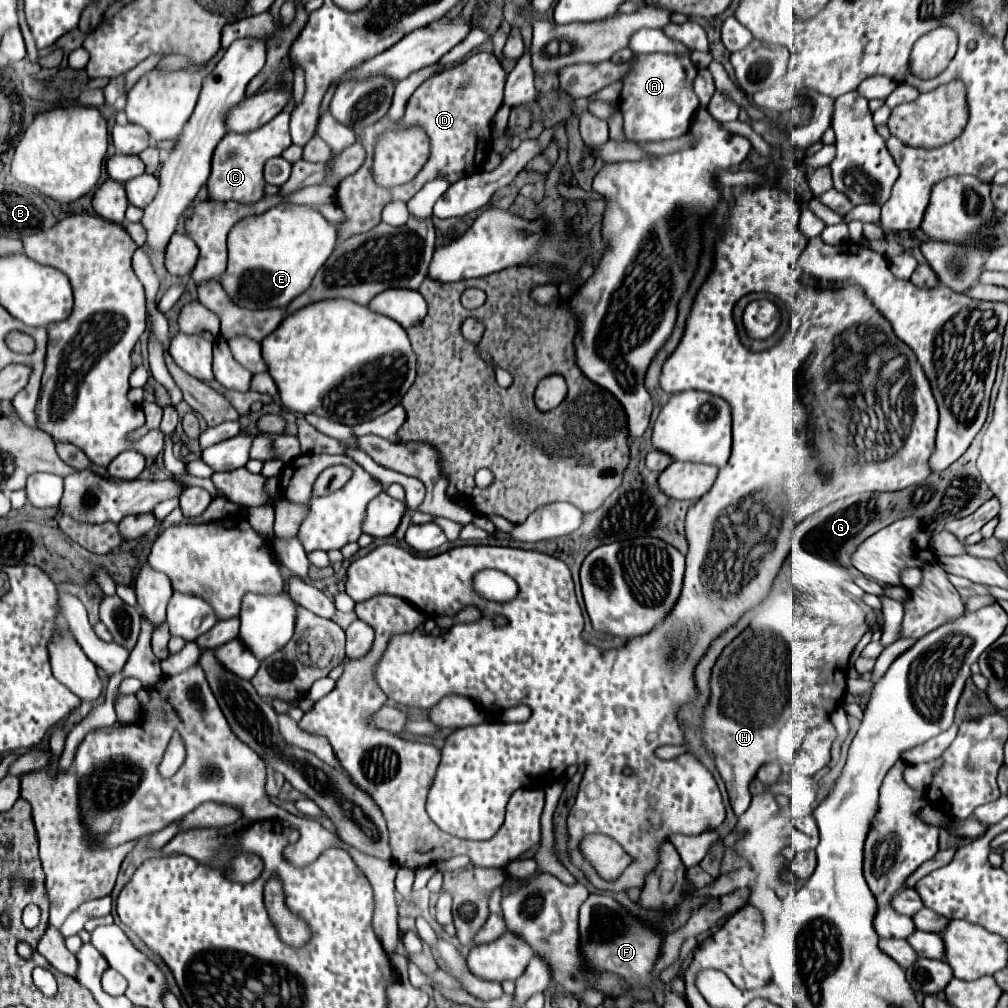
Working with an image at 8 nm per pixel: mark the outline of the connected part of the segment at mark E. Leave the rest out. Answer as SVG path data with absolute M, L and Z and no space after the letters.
M274 206L260 216L244 218L228 234L228 268L222 286L242 308L286 308L310 286L336 240L338 226L308 206Z

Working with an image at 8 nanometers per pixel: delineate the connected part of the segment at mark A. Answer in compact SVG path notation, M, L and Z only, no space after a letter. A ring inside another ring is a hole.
M664 52L634 56L632 64L634 70L626 76L624 86L630 86L634 106L620 106L624 116L624 136L632 142L658 142L684 136L690 128L692 114L698 108L698 98L692 90L692 82L698 74L697 66L688 56Z

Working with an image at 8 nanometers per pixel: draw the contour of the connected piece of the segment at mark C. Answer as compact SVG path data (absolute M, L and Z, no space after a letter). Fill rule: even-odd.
M280 112L266 126L262 126L258 130L252 130L246 134L228 132L214 150L212 172L206 182L208 200L214 200L214 202L234 200L240 204L252 204L252 202L262 200L264 186L266 186L266 182L262 178L262 166L268 158L280 156L292 144L290 132L288 132L288 122L290 122L290 114ZM228 154L234 154L234 156L228 156Z

